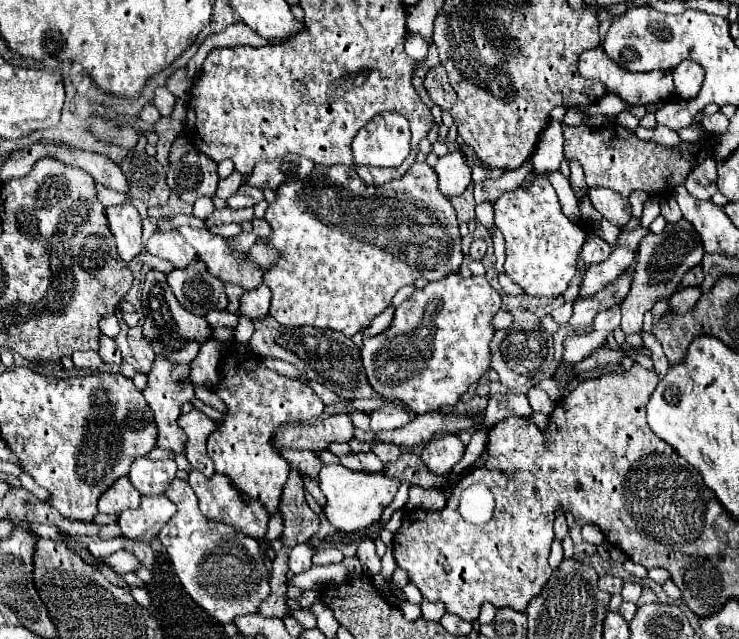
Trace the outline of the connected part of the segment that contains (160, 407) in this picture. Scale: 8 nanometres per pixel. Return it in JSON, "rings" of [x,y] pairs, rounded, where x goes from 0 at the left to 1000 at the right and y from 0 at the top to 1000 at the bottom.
{"rings":[[[211,560],[206,567],[206,576],[200,582],[200,601],[195,607],[195,623],[200,629],[200,635],[208,645],[208,657],[214,667],[214,698],[233,704],[235,710],[249,704],[249,692],[252,692],[252,679],[246,679],[246,673],[241,673],[241,651],[246,642],[246,632],[257,626],[257,620],[263,620],[263,604],[254,595],[254,573],[244,573],[244,570],[233,570],[222,560]]]}

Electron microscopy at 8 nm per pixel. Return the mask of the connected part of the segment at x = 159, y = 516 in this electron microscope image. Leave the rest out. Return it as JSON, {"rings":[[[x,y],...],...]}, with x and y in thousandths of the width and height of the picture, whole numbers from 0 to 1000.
{"rings":[[[222,773],[192,776],[192,789],[184,798],[171,798],[162,804],[160,820],[165,826],[165,839],[176,845],[203,848],[235,808],[235,798],[238,792]]]}

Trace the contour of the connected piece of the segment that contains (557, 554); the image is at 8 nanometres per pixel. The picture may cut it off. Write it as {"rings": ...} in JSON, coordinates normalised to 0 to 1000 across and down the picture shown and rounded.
{"rings":[[[752,842],[752,845],[747,848],[747,864],[744,864],[744,876],[742,876],[742,879],[744,879],[744,889],[747,889],[747,892],[752,892],[752,889],[755,889],[755,883],[760,879],[760,873],[763,873],[760,845],[755,845],[755,842]]]}

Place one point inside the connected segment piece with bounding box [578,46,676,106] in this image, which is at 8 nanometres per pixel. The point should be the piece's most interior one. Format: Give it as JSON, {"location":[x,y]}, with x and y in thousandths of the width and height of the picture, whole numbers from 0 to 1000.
{"location":[884,136]}

